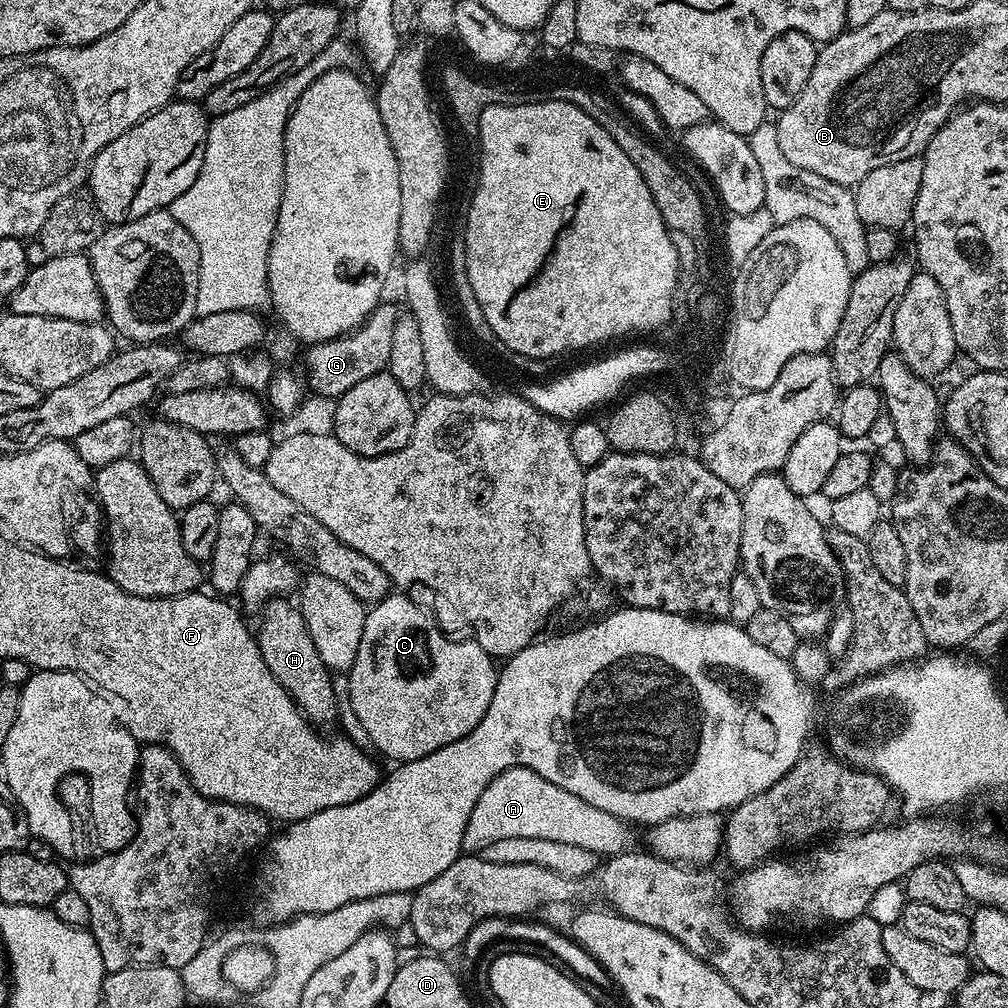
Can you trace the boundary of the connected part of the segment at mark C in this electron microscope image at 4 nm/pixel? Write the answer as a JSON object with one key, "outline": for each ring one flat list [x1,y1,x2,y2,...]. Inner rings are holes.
{"outline":[[389,594,384,600,367,609,362,642,358,642,358,658,354,658,346,675,350,682,350,702,354,702,354,714,358,714,358,722,362,722,362,730,366,730,371,747,374,746,382,755,389,756,392,762,426,758,426,754,434,754,434,750,442,750,442,746,450,746,450,742,458,742,458,738,470,734,470,730,474,730,474,726,482,722,482,714,486,714,486,706,490,706,490,698,494,698,498,668,497,665,492,665,495,664,493,657,489,656,486,650,482,650,482,646,478,646,475,639,467,639,451,640,450,637,443,636,439,626,408,597,408,594]]}

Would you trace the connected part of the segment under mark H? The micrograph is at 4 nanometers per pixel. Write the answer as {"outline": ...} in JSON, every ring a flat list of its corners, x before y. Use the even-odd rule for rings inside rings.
{"outline":[[277,598,268,601,259,616,258,643,266,666,270,666,270,674,274,674,278,682,282,682,292,701,313,725,321,726,320,724,328,724,331,720,333,723,337,719,333,673,326,662,322,662,318,646,314,646,314,638,310,638,310,630,299,607,293,601,291,604,288,598]]}

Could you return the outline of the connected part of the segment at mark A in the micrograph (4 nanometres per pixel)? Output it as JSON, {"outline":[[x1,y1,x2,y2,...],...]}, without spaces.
{"outline":[[511,768,495,776,490,786,482,790,466,822,463,851,478,854,484,846,502,838,538,838,570,843,609,857,625,851,627,830,625,821,606,810,598,810,598,806,590,806,590,802,582,802,582,798,570,794,570,790,554,786,554,782,546,782,546,778,534,774,534,770]]}

